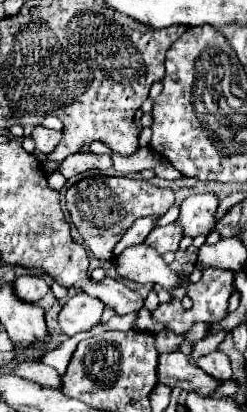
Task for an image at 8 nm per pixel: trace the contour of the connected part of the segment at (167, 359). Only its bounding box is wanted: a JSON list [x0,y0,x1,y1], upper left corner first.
[158,352,220,396]

